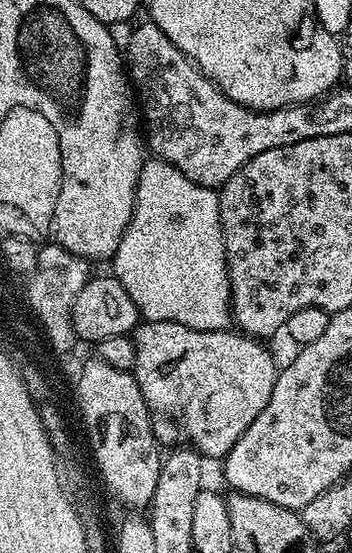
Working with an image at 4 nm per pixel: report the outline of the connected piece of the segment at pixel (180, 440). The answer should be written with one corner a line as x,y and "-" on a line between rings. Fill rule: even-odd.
144,320
131,333
134,346
134,366
130,370
142,390
142,398
148,407
152,420
152,433
161,445
191,446
201,457
223,458
248,429
250,422
266,410
270,394
274,394
278,363
263,348
259,339
236,330
194,330
178,322
165,320

